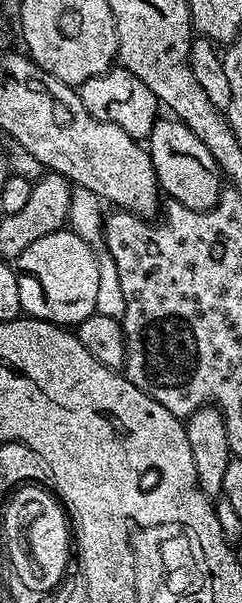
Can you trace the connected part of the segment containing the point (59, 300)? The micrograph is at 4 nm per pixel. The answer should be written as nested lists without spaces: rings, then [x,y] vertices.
[[[63,229],[32,241],[24,253],[16,260],[16,285],[20,289],[20,305],[31,319],[43,319],[59,325],[83,323],[89,315],[96,312],[96,292],[100,289],[100,269],[95,248],[89,247],[76,233]]]

